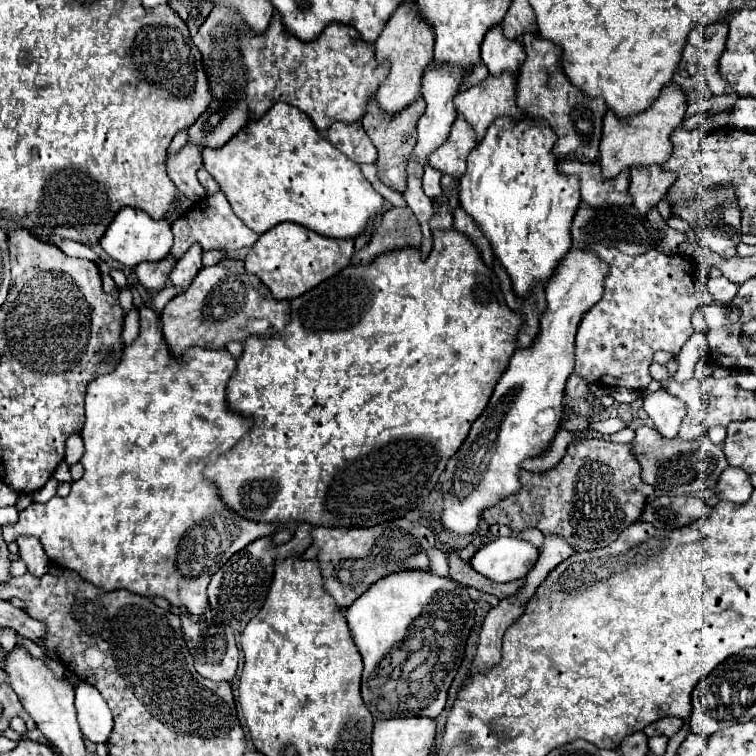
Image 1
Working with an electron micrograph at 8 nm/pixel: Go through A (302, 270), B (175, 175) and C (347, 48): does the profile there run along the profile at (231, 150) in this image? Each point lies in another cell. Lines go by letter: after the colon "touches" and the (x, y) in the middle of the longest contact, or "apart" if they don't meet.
A: touches (314, 230)
B: touches (201, 156)
C: touches (296, 108)

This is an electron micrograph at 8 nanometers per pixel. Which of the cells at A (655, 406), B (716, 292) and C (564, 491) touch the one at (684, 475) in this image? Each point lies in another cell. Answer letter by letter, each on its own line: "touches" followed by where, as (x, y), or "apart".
A: touches (667, 437)
B: apart
C: touches (640, 467)

